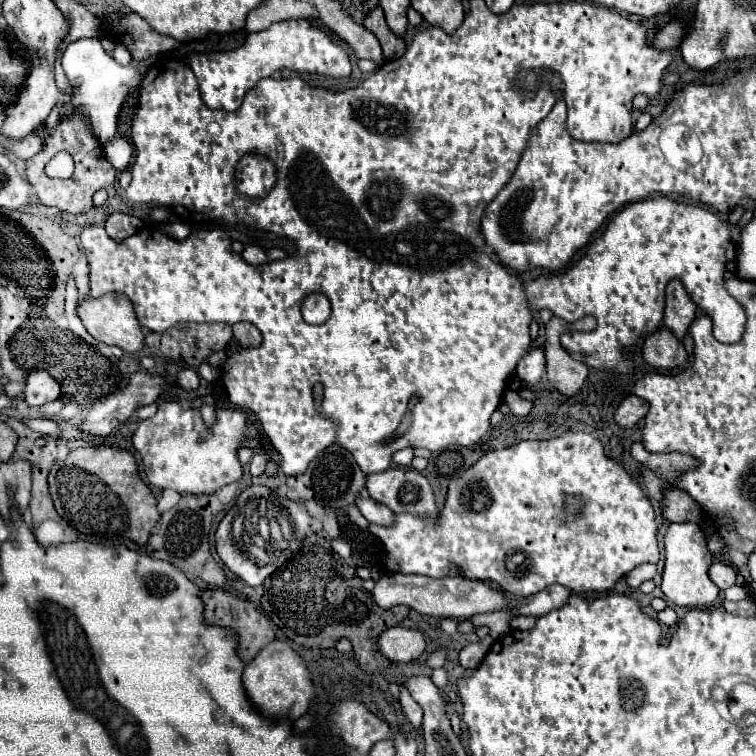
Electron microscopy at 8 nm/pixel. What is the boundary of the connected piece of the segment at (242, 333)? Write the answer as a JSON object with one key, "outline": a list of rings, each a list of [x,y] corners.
{"outline":[[[239,322],[239,324],[233,324],[232,326],[233,336],[239,340],[239,344],[243,348],[253,348],[253,346],[259,346],[261,344],[261,334],[259,330],[249,324],[249,322]]]}

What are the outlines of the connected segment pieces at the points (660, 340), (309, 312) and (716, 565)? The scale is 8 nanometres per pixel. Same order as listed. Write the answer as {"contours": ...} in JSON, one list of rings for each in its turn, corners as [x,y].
{"contours":[[[[659,328],[647,336],[643,356],[651,366],[675,368],[687,360],[687,350],[673,332],[669,332],[667,328]]],[[[309,294],[303,300],[301,314],[307,324],[323,324],[331,316],[331,302],[323,294]]],[[[715,560],[715,562],[709,566],[709,578],[717,584],[719,590],[725,590],[725,588],[733,586],[733,584],[735,584],[735,576],[737,576],[737,572],[735,572],[731,566],[723,564],[723,562],[717,562],[717,560]]]]}

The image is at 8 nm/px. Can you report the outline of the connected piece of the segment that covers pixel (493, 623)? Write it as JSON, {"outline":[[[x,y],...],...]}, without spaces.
{"outline":[[[497,612],[497,614],[475,614],[471,618],[473,626],[479,628],[479,626],[489,626],[491,630],[491,636],[493,638],[499,638],[501,634],[505,634],[509,630],[509,620],[513,618],[515,614],[509,614],[509,612]]]}

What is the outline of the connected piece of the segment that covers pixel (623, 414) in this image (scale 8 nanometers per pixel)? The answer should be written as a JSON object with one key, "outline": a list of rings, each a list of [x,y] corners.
{"outline":[[[629,396],[619,404],[619,408],[615,412],[615,422],[621,428],[633,428],[641,418],[645,418],[647,408],[649,408],[649,404],[645,400]]]}

